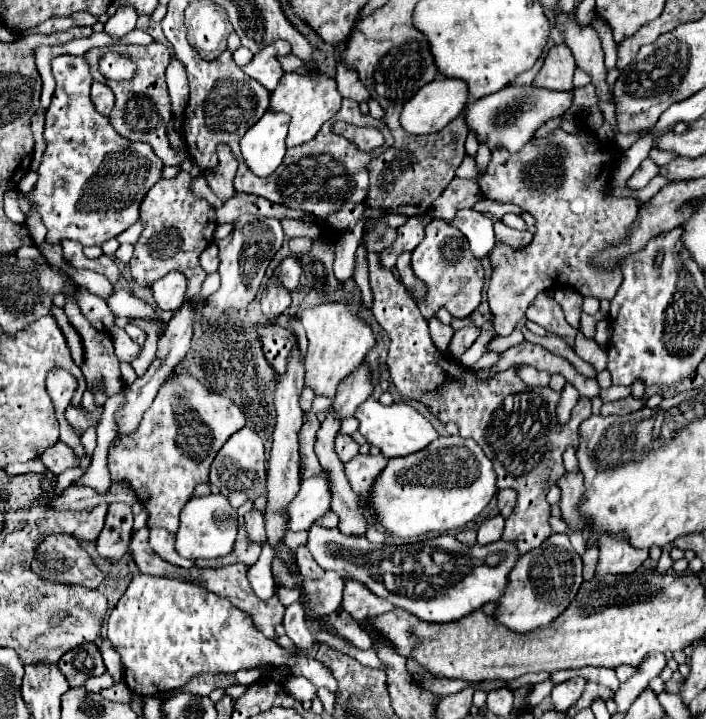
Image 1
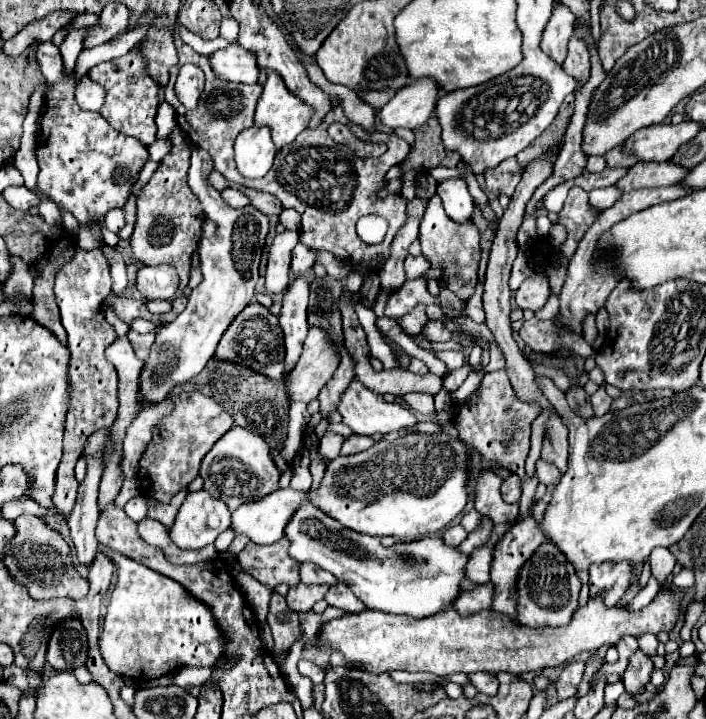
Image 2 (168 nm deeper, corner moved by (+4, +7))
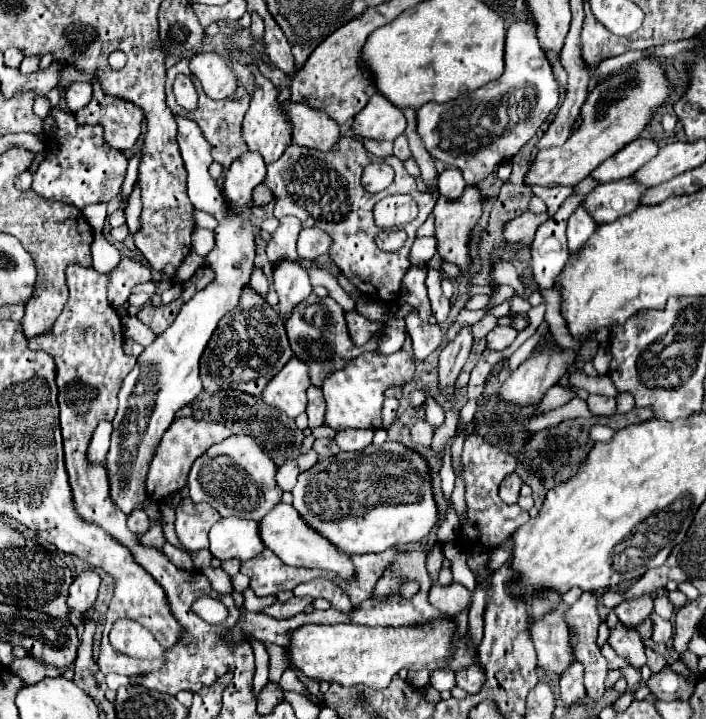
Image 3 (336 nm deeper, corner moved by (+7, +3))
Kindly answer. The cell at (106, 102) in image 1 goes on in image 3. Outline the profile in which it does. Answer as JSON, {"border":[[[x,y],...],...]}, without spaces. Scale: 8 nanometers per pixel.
{"border":[[[72,83],[66,89],[66,103],[72,113],[76,113],[80,107],[86,107],[90,103],[90,97],[92,97],[90,83]]]}

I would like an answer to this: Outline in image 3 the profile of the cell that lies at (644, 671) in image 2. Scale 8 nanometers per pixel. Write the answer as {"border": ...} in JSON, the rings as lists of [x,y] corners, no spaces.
{"border":[[[618,623],[608,637],[608,643],[612,645],[612,649],[626,659],[634,669],[642,669],[646,665],[646,653],[644,653],[644,643],[640,641],[640,637],[636,635],[634,629],[626,629],[622,623]]]}

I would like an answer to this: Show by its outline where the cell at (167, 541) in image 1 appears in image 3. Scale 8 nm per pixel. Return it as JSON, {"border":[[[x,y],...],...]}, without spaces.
{"border":[[[134,509],[130,515],[128,515],[128,529],[136,535],[144,535],[148,529],[150,529],[150,519],[148,515],[142,511],[142,509]]]}

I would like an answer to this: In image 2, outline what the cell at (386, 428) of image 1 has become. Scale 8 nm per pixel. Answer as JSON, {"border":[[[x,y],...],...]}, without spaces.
{"border":[[[353,379],[353,381],[349,383],[347,391],[343,391],[343,395],[341,395],[341,399],[339,399],[337,411],[341,413],[343,423],[345,423],[351,431],[355,431],[355,433],[359,433],[359,435],[393,433],[393,431],[397,431],[397,429],[401,429],[401,427],[405,427],[405,425],[415,425],[415,423],[417,423],[415,415],[413,415],[407,407],[397,405],[397,403],[387,403],[381,393],[375,393],[375,391],[367,389],[367,387],[365,387],[363,383],[359,383],[357,379]]]}

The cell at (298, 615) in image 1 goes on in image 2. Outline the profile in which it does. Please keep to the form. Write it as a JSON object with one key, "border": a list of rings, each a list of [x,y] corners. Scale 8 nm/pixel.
{"border":[[[275,591],[271,593],[267,623],[271,627],[273,641],[275,641],[273,653],[283,655],[297,641],[299,627],[297,627],[297,613],[291,613],[291,609],[287,609],[285,597]]]}

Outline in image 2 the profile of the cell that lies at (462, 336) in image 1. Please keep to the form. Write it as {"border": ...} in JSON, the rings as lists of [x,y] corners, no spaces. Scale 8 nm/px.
{"border":[[[427,321],[421,331],[429,341],[449,341],[451,331],[441,321]]]}

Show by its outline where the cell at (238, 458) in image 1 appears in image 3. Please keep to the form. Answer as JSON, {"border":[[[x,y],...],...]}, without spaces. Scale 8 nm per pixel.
{"border":[[[230,435],[224,439],[224,443],[216,443],[216,447],[210,447],[204,455],[200,455],[192,471],[188,475],[188,487],[190,487],[190,499],[194,503],[208,503],[212,505],[222,517],[244,517],[244,519],[262,519],[266,513],[270,513],[280,501],[282,501],[282,489],[276,483],[276,465],[272,459],[256,445],[256,441],[248,435]]]}

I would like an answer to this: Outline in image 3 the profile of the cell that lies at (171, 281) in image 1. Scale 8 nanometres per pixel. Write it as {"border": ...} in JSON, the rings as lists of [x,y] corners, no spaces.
{"border":[[[124,259],[120,265],[110,273],[110,283],[108,283],[108,301],[112,307],[122,307],[124,301],[128,301],[132,287],[152,281],[152,271],[144,267],[138,261]]]}

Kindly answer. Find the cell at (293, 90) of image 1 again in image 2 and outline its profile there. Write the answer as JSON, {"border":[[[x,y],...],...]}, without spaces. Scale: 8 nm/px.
{"border":[[[269,71],[269,73],[267,73],[267,81],[265,81],[265,85],[263,85],[263,95],[259,97],[259,103],[257,103],[255,127],[269,127],[269,129],[271,129],[271,139],[273,139],[275,147],[281,149],[281,147],[289,145],[289,143],[307,127],[311,115],[313,115],[313,109],[311,109],[307,103],[303,103],[301,99],[297,99],[297,97],[285,87],[283,79],[281,79],[277,73]]]}

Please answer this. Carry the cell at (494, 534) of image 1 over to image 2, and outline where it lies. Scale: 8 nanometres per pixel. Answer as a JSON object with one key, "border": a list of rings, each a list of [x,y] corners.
{"border":[[[485,517],[485,519],[483,519],[483,523],[481,523],[481,527],[479,527],[477,531],[469,533],[469,535],[467,535],[467,539],[459,545],[459,551],[461,551],[461,553],[465,553],[465,555],[469,555],[475,547],[479,547],[479,545],[483,545],[483,543],[487,541],[487,537],[489,537],[491,529],[493,529],[493,523]]]}

